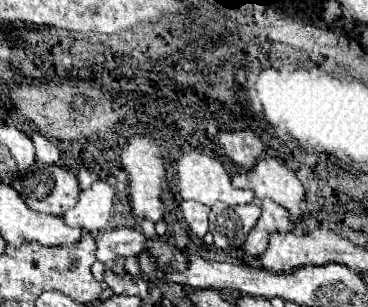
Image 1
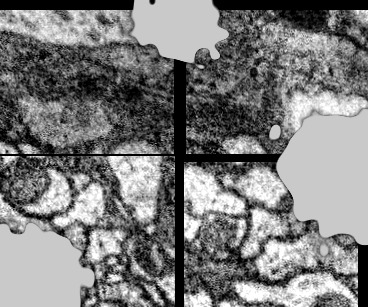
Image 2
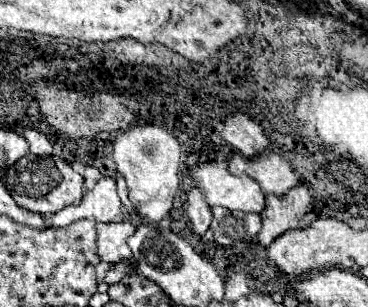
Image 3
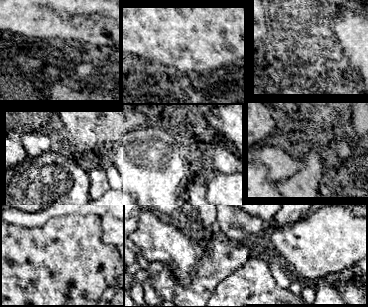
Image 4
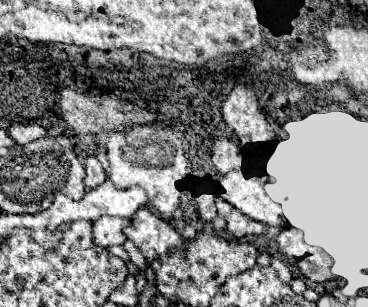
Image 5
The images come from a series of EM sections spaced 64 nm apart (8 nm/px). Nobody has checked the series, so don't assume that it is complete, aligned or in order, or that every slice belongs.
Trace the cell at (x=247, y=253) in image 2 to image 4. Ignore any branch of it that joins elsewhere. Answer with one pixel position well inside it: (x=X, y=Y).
(x=301, y=190)

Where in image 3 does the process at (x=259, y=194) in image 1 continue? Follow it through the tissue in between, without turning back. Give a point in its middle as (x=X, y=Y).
(x=274, y=175)

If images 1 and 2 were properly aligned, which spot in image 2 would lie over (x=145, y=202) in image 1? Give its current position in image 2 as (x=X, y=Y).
(x=136, y=204)

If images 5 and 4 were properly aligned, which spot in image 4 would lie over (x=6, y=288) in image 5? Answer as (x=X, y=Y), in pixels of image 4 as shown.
(x=7, y=286)

